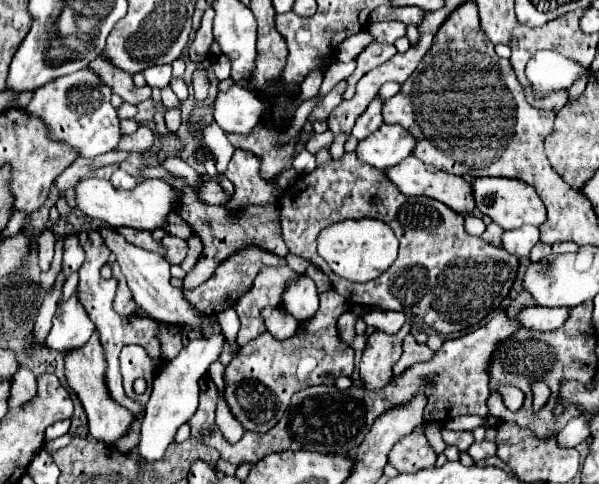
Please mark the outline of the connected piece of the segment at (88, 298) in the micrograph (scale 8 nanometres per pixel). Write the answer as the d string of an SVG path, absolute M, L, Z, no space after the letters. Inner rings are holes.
M80 231L78 233L78 241L82 245L82 249L86 251L86 261L80 269L80 281L78 281L78 287L76 287L76 295L78 295L78 301L82 303L82 307L86 309L88 317L92 319L92 323L96 325L96 331L98 331L98 337L100 337L100 343L106 351L106 361L108 361L108 371L106 371L106 383L108 383L108 389L110 389L110 395L120 403L124 405L132 415L136 415L138 411L142 411L142 405L136 403L136 401L130 401L122 389L122 379L120 379L120 361L118 361L118 355L120 355L120 349L126 345L126 343L138 343L142 345L150 357L158 359L160 355L160 349L158 349L158 337L154 337L154 333L158 331L158 321L154 319L148 319L148 317L138 317L138 315L130 315L130 317L122 317L118 315L114 309L112 309L112 301L114 301L114 295L116 295L116 287L118 283L114 279L102 279L100 275L100 269L102 265L108 261L108 255L110 255L110 249L106 247L102 235L98 231Z

